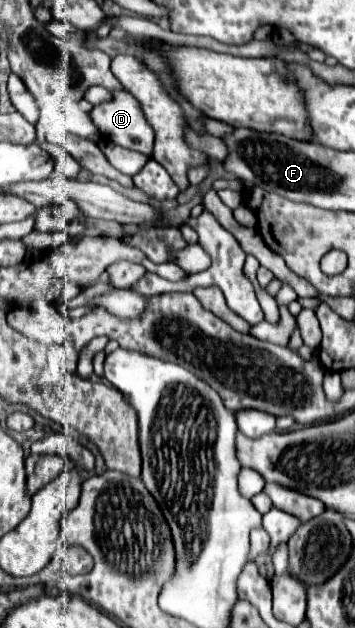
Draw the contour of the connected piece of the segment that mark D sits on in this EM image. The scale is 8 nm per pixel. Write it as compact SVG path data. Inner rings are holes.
M116 89L110 101L90 111L90 117L98 131L112 143L144 155L152 153L154 129L146 123L140 103L126 89Z

